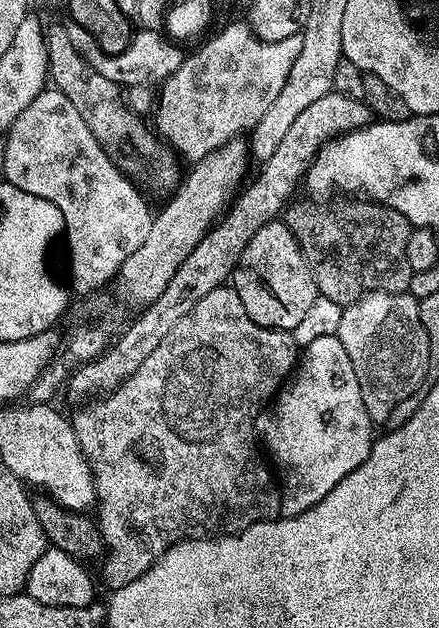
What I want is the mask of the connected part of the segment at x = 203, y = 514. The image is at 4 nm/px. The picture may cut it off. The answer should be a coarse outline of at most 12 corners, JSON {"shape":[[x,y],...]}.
{"shape":[[228,284],[70,421],[109,591],[280,514],[298,361]]}

